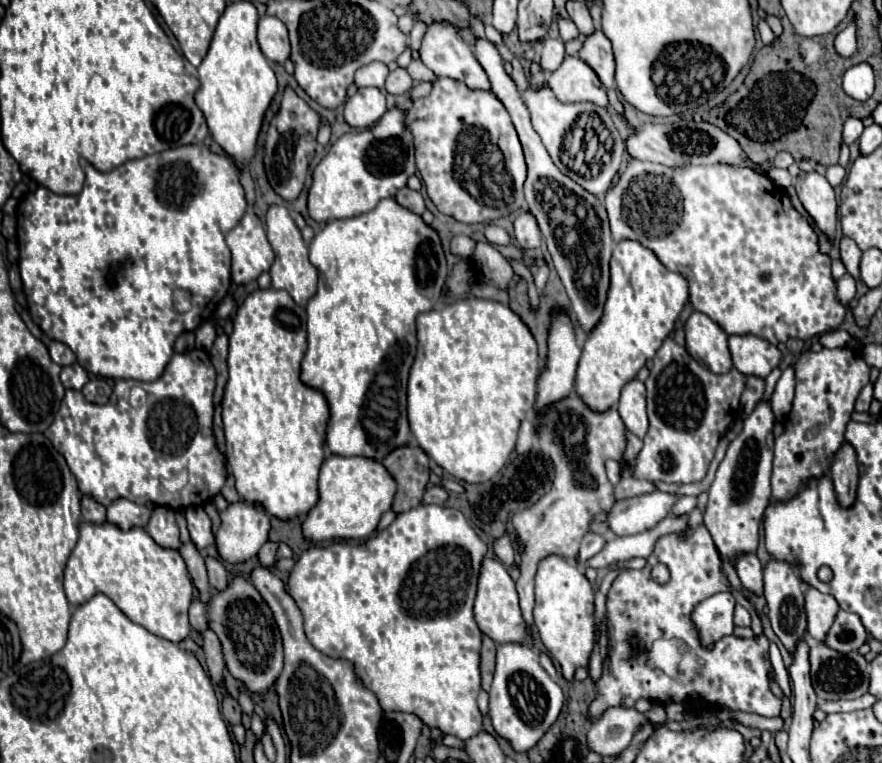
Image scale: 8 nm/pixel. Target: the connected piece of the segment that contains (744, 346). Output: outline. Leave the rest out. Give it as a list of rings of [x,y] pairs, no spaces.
[[[752,334],[746,336],[730,336],[728,346],[732,352],[734,368],[744,376],[756,376],[766,378],[774,368],[782,364],[784,354],[778,350],[778,346],[756,338]]]

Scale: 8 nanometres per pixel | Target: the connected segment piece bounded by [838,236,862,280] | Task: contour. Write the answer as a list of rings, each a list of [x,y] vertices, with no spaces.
[[[846,236],[840,238],[838,246],[840,246],[840,258],[842,258],[846,270],[858,280],[858,264],[860,264],[862,250],[856,246],[856,242],[852,238],[846,238]]]

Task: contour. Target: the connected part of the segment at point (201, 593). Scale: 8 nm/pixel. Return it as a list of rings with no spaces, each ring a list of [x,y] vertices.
[[[192,542],[184,544],[180,548],[180,554],[182,554],[182,558],[184,558],[186,566],[188,566],[188,572],[190,572],[192,580],[194,580],[194,586],[198,590],[198,598],[204,604],[208,604],[212,600],[212,588],[208,584],[208,576],[206,576],[206,566],[204,566],[202,554],[196,550],[196,546],[192,546]]]

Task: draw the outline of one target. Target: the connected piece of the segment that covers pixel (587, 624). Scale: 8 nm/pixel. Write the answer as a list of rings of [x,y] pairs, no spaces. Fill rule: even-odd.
[[[550,556],[538,566],[534,622],[548,654],[560,664],[562,676],[568,682],[574,682],[576,668],[588,668],[594,650],[594,590],[588,578],[560,556]]]

